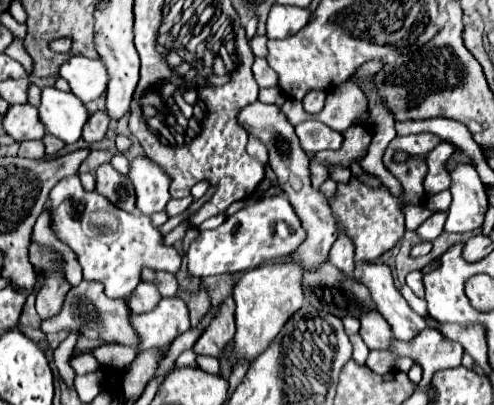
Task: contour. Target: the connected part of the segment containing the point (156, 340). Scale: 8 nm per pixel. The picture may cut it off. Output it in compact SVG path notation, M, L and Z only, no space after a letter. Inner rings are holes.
M169 297L161 299L149 313L131 315L131 327L139 337L135 345L137 353L147 349L165 349L183 331L189 331L189 313L179 297Z

